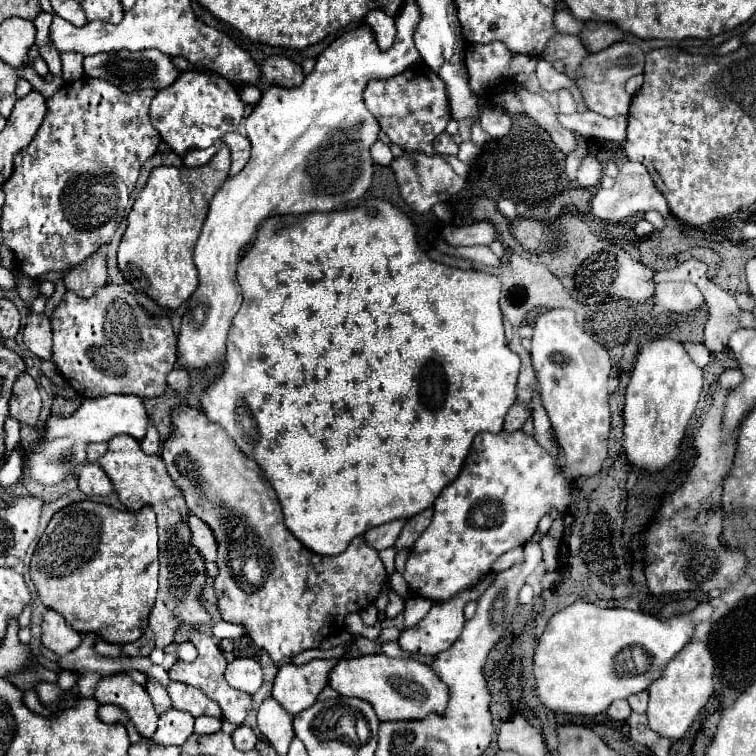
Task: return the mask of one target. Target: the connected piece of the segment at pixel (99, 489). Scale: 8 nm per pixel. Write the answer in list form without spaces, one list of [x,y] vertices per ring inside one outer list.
[[[85,463],[79,469],[77,479],[79,479],[79,489],[87,495],[111,495],[113,493],[111,479],[95,463]]]

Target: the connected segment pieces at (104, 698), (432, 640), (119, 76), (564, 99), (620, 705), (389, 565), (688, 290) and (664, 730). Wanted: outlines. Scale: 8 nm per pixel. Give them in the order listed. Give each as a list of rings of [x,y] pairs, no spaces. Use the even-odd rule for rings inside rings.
[[[109,675],[99,681],[95,691],[99,705],[117,705],[127,711],[141,737],[151,739],[157,729],[157,713],[143,685],[137,685],[129,675]]]
[[[489,573],[489,577],[483,577],[481,585],[473,585],[473,589],[465,589],[465,593],[457,593],[457,597],[453,597],[453,601],[441,601],[441,605],[433,605],[431,611],[417,625],[413,625],[401,633],[398,640],[399,647],[407,653],[417,653],[417,655],[437,655],[437,653],[449,649],[463,629],[463,623],[465,623],[463,607],[469,601],[477,601],[483,595],[483,591],[491,585],[491,581],[493,581],[493,573]]]
[[[145,49],[145,51],[109,51],[109,53],[97,53],[91,57],[85,57],[83,61],[83,69],[89,77],[101,77],[117,87],[121,87],[123,91],[137,91],[137,89],[163,89],[169,83],[173,83],[179,75],[179,69],[173,65],[171,57],[167,53],[161,53],[159,49]]]
[[[559,89],[557,95],[559,95],[559,109],[561,109],[561,113],[575,113],[577,111],[577,103],[575,103],[573,95],[567,89]]]
[[[621,699],[621,701],[613,701],[613,705],[607,709],[607,715],[611,719],[617,719],[617,721],[625,721],[631,713],[631,707],[627,703],[627,699]]]
[[[389,547],[389,549],[383,549],[381,553],[379,553],[379,557],[381,557],[381,561],[383,561],[383,565],[385,565],[385,571],[387,571],[387,575],[391,575],[393,571],[395,571],[395,549],[393,547]]]
[[[691,282],[657,283],[653,297],[659,307],[675,313],[689,313],[693,309],[701,309],[703,304],[701,291]]]
[[[705,643],[685,645],[685,649],[663,669],[663,675],[649,685],[649,727],[661,737],[681,739],[713,693],[713,671],[715,663]]]

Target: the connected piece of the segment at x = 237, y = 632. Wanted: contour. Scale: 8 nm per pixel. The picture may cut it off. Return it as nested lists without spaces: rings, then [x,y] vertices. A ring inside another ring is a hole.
[[[219,621],[213,625],[213,635],[219,639],[237,639],[245,633],[245,629],[241,625],[229,625],[225,621]]]

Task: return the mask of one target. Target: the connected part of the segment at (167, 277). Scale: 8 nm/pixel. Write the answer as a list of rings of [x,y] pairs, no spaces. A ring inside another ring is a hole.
[[[221,145],[217,155],[203,167],[153,169],[145,189],[137,195],[119,245],[117,267],[137,293],[151,297],[159,307],[177,309],[195,291],[197,267],[193,263],[193,249],[205,223],[209,201],[229,177],[229,167],[229,147]]]

